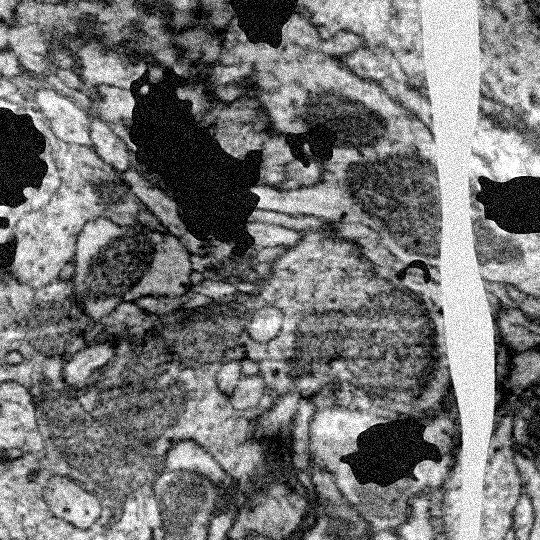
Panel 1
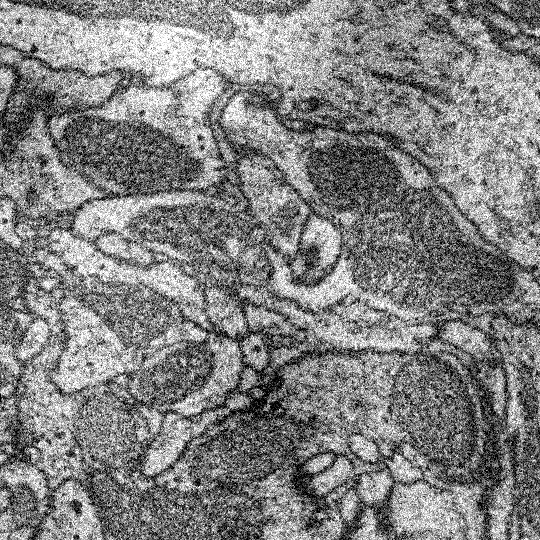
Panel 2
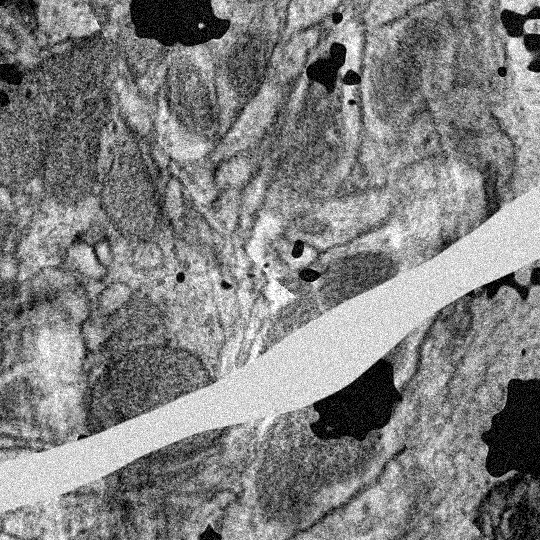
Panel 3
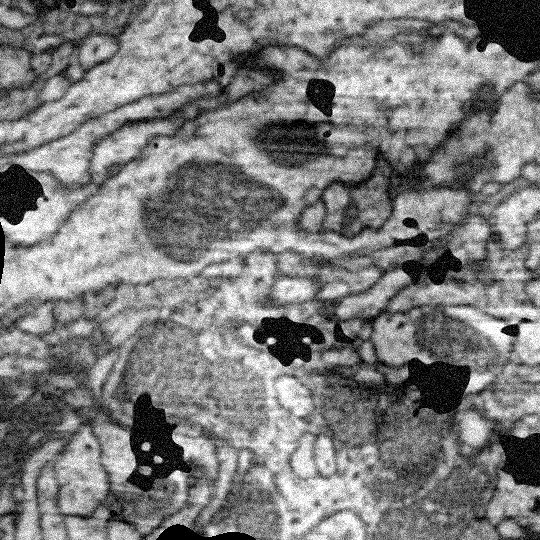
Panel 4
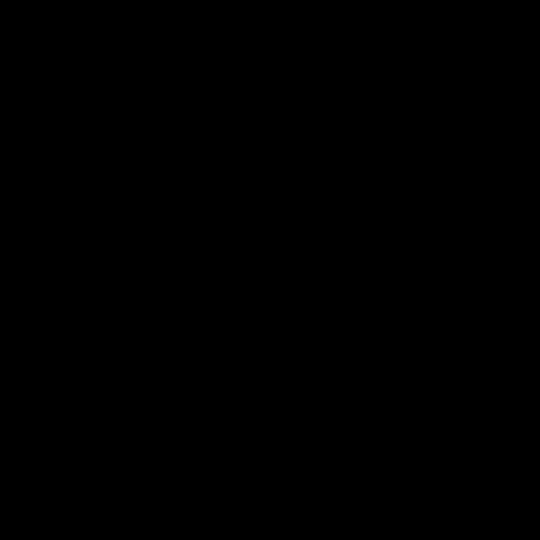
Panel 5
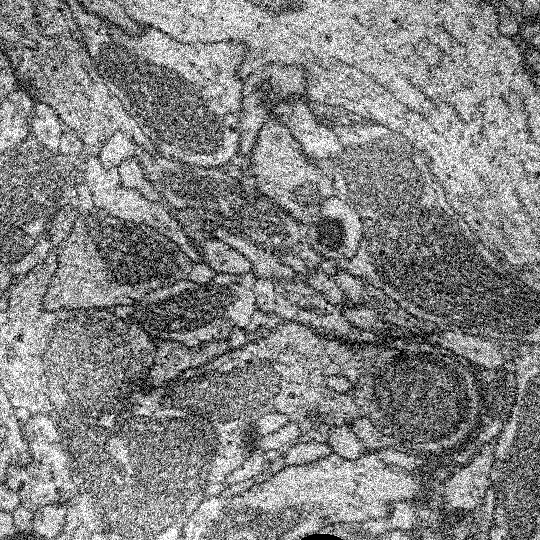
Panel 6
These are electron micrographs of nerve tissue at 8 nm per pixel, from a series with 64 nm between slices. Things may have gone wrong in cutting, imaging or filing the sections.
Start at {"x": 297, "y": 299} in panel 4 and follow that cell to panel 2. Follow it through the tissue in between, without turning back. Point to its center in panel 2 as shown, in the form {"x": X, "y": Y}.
{"x": 256, "y": 320}

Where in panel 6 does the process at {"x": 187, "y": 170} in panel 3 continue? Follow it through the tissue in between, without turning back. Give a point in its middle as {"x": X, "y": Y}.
{"x": 265, "y": 290}

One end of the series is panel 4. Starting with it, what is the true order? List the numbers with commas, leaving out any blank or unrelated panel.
4, 1, 3, 2, 6

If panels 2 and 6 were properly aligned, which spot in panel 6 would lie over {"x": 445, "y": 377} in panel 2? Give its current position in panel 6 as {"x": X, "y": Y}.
{"x": 449, "y": 378}

